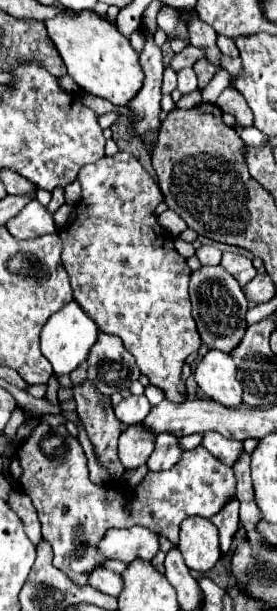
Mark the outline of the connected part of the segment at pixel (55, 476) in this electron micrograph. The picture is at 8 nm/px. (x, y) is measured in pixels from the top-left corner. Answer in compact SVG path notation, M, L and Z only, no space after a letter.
M39 423L31 437L17 449L17 459L23 467L19 485L37 509L43 539L53 547L53 565L79 587L87 585L87 575L105 563L97 545L107 529L141 525L177 545L179 523L185 517L199 515L211 519L235 497L233 469L219 463L203 445L185 451L181 463L169 471L149 471L129 493L123 493L123 487L117 483L95 485L89 481L81 443L63 425L49 427L47 423Z

